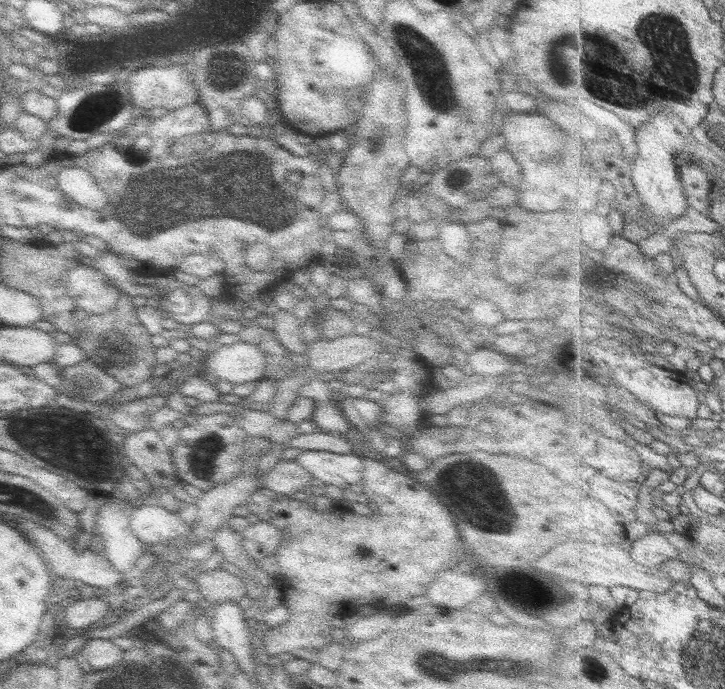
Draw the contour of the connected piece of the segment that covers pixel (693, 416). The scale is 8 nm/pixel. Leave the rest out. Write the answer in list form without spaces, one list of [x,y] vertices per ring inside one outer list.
[[[642,354],[636,362],[630,392],[648,402],[654,412],[686,417],[699,424],[698,410],[701,402],[696,388],[674,380],[670,370],[648,362]]]

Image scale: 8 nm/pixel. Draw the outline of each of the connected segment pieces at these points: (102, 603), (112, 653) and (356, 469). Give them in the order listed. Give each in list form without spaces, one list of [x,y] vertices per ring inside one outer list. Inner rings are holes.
[[[107,597],[84,598],[84,600],[78,600],[68,606],[66,623],[70,628],[93,627],[95,622],[100,622],[108,614],[108,610],[110,610],[110,603],[108,603]]]
[[[95,638],[86,642],[80,652],[87,658],[91,670],[107,670],[123,660],[124,651],[112,639]]]
[[[307,450],[296,461],[323,486],[333,484],[349,492],[352,484],[362,483],[364,478],[363,458],[353,453]]]

